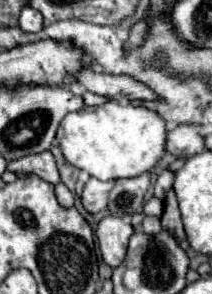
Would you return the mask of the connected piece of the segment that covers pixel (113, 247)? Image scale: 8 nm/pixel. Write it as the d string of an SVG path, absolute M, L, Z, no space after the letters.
M105 216L99 222L95 236L99 240L101 258L105 264L109 264L111 268L117 268L123 262L127 252L127 242L133 232L135 230L131 228L131 224L119 216Z

